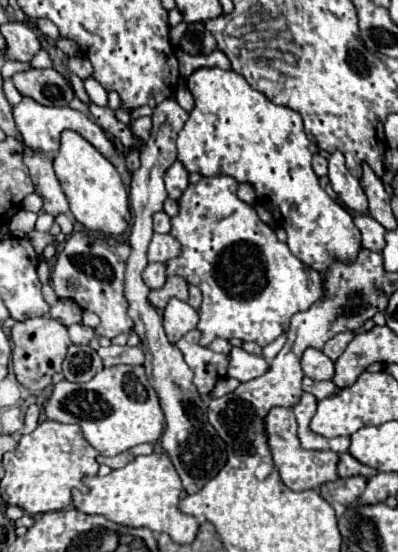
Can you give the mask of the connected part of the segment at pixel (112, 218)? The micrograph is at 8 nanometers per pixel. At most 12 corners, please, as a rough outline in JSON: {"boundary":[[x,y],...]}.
{"boundary":[[79,133],[53,159],[73,217],[121,235],[131,219],[117,169]]}

